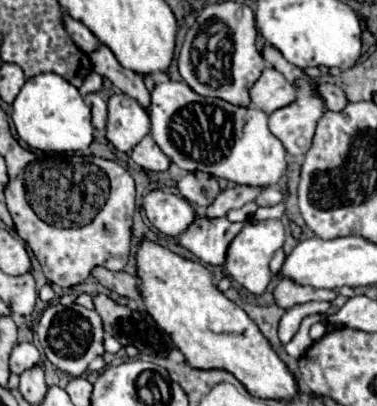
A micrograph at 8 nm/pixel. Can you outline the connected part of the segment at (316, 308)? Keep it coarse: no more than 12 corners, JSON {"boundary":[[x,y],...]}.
{"boundary":[[330,302],[298,304],[280,320],[278,336],[288,344],[300,322],[328,310]]}

